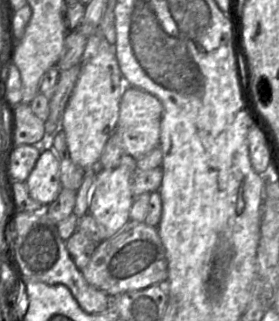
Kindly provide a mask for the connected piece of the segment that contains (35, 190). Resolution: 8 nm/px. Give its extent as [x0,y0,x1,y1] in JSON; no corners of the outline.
[25,147,62,206]

